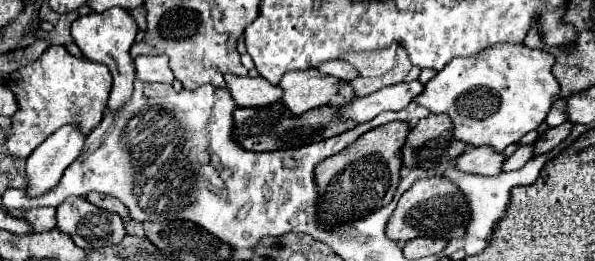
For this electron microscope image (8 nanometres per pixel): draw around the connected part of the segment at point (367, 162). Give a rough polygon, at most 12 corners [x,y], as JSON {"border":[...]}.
{"border":[[409,125],[363,133],[315,167],[331,231],[391,203]]}

